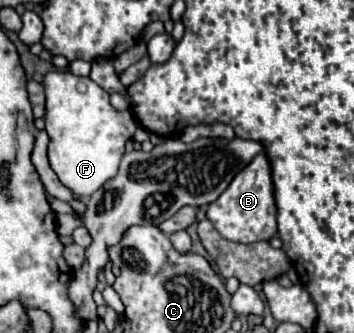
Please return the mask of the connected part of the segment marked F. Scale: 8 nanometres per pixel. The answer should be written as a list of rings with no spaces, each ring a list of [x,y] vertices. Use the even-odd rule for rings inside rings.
[[[52,70],[44,76],[46,132],[50,136],[48,158],[60,182],[76,196],[92,196],[106,180],[118,172],[126,140],[140,126],[134,112],[118,112],[110,104],[110,94],[90,78],[74,76],[70,70]]]

